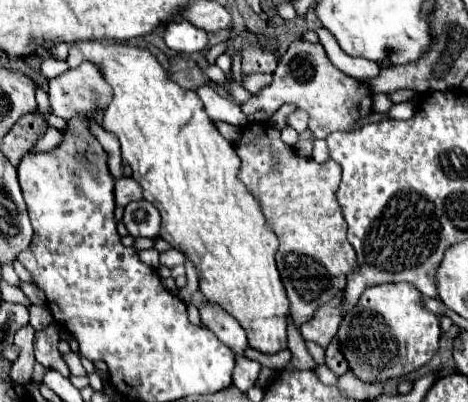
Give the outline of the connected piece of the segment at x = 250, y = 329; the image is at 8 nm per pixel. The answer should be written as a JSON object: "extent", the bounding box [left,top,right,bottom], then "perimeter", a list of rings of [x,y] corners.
{"extent":[66,41,290,355],"perimeter":[[[80,41],[70,47],[66,63],[70,67],[78,67],[82,61],[96,63],[104,79],[114,89],[114,99],[102,117],[102,127],[118,137],[122,159],[132,167],[132,179],[142,187],[144,199],[160,211],[160,237],[192,261],[204,299],[222,307],[244,327],[252,349],[270,355],[286,349],[286,317],[290,301],[274,261],[278,239],[272,229],[268,229],[258,201],[238,179],[240,157],[232,143],[218,133],[214,121],[206,115],[200,97],[170,81],[158,59],[148,49],[126,47],[114,41]]]}

